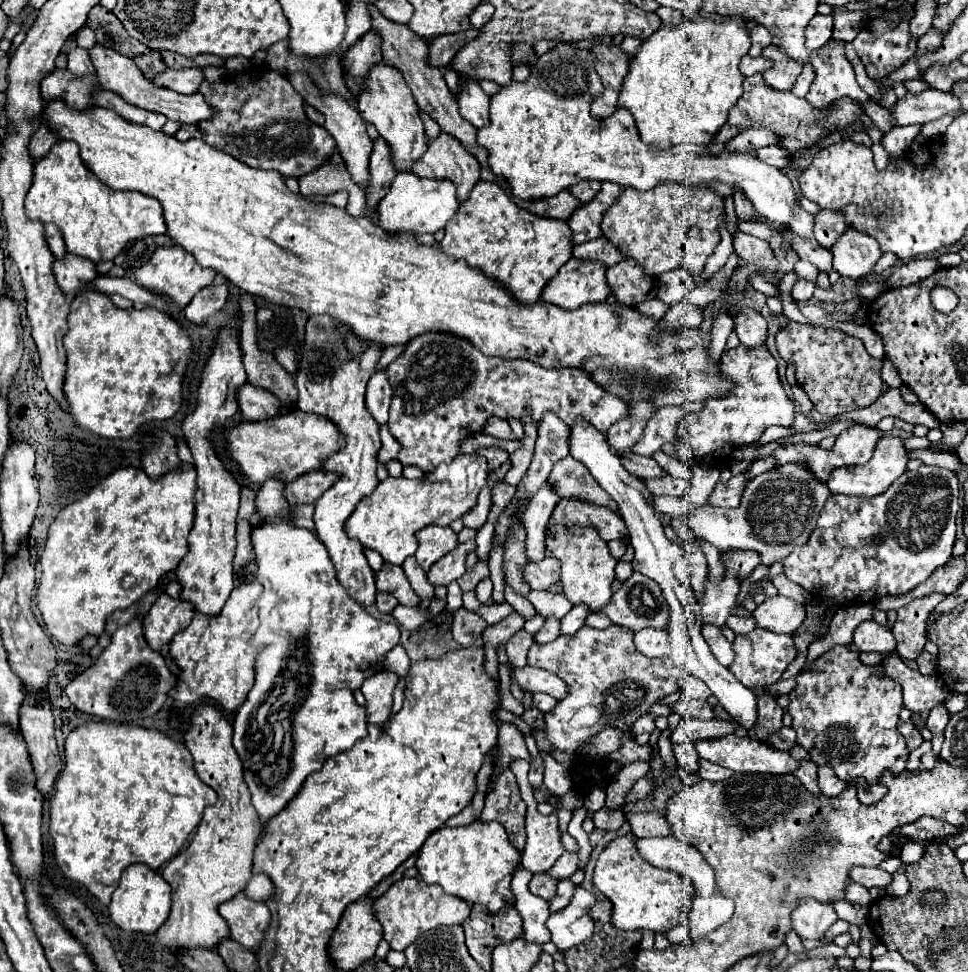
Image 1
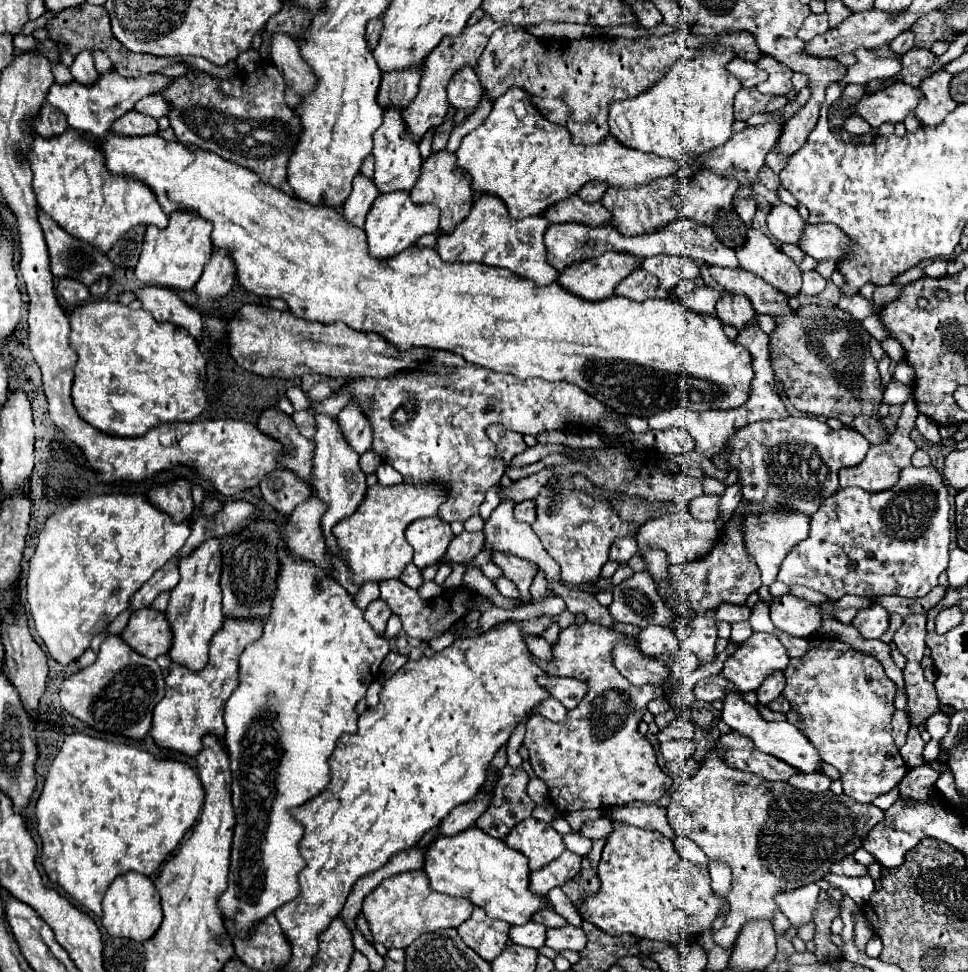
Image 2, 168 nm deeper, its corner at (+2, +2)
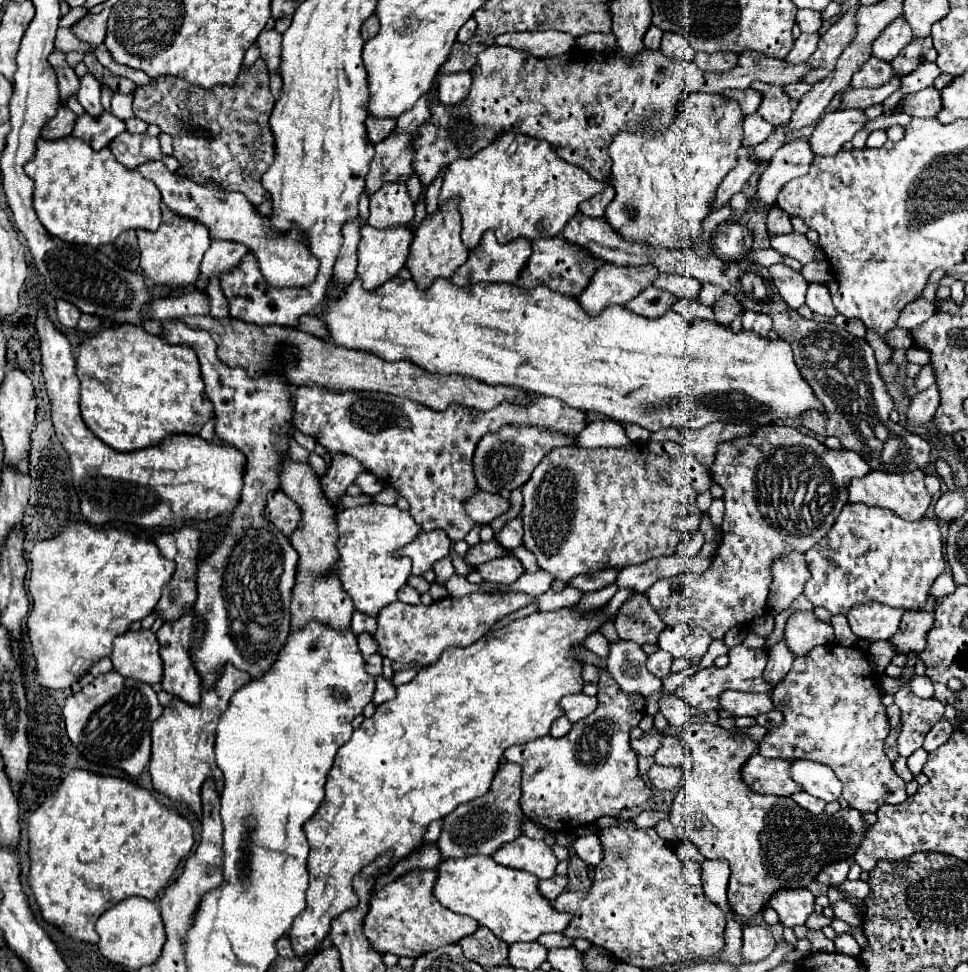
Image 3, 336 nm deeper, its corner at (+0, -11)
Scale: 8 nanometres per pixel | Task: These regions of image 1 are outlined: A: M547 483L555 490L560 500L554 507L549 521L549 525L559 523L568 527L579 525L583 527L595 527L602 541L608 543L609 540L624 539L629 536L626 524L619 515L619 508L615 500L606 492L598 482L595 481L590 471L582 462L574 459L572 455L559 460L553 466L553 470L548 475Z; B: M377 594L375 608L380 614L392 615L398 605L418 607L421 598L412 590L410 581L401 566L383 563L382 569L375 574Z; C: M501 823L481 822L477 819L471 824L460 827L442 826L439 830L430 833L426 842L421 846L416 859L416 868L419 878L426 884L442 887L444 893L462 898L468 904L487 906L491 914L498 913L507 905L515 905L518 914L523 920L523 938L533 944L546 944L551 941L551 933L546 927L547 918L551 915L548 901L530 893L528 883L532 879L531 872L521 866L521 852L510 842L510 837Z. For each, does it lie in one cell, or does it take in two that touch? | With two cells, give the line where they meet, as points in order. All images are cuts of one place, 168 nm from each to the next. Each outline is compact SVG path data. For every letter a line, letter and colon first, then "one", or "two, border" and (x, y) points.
A: two, border (560, 499), (579, 499), (595, 505), (602, 505), (618, 514)
B: two, border (377, 592), (388, 591), (398, 604)
C: two, border (520, 865), (513, 871), (513, 876), (510, 879), (510, 891), (514, 896), (515, 904)

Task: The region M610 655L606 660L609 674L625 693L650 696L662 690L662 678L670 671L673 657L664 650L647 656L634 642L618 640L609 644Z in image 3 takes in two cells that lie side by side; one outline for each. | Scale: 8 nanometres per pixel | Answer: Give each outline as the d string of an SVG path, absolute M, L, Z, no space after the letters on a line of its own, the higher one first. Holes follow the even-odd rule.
M618 640L609 644L609 674L625 693L650 696L662 690L662 681L646 669L647 655L638 644Z
M657 650L652 655L647 656L646 669L648 669L649 673L662 680L662 678L671 673L670 665L672 665L672 660L673 657L670 656L670 653L664 650Z

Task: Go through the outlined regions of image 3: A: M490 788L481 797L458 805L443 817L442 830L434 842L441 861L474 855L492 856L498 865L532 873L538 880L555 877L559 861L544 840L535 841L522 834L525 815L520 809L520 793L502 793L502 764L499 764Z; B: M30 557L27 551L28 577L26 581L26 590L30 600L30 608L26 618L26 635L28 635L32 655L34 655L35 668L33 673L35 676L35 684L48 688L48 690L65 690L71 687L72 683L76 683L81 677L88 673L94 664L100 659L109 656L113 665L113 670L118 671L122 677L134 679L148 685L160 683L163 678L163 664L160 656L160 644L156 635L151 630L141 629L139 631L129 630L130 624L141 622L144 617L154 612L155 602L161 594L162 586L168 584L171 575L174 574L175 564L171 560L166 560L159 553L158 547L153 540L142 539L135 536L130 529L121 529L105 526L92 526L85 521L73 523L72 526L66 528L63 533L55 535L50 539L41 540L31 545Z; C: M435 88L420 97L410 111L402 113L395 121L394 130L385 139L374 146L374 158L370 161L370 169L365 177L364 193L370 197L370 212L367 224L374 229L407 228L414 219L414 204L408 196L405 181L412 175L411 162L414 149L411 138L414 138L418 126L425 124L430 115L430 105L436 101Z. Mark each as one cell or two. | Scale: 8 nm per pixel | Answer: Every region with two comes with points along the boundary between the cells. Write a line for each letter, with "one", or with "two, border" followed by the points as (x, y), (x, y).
A: two, border (522, 834), (516, 839), (503, 844), (491, 855)
B: two, border (129, 630), (119, 634), (112, 641), (112, 649), (109, 656)
C: two, border (404, 182), (400, 180), (385, 183), (370, 197)

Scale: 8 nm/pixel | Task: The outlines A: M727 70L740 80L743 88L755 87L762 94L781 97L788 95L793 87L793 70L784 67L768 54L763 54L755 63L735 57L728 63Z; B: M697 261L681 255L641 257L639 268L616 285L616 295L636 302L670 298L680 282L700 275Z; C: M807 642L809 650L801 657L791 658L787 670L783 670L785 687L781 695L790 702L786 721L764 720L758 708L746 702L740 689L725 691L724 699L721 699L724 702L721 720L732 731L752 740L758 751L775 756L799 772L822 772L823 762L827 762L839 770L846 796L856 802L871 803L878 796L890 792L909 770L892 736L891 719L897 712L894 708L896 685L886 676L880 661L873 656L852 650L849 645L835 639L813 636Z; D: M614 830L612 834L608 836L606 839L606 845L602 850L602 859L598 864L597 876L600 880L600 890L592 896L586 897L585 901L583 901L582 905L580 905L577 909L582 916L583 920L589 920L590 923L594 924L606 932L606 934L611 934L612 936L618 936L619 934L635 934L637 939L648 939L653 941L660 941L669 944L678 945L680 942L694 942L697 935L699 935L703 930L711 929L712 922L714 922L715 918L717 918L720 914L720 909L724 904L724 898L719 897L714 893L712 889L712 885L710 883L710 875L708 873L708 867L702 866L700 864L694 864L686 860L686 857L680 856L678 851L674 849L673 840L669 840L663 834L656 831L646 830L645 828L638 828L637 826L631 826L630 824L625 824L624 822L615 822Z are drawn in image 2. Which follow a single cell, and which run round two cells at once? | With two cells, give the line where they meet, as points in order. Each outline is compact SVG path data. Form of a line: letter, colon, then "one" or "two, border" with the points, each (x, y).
A: two, border (755, 64), (761, 67), (767, 73), (767, 76), (763, 81), (754, 86)
B: two, border (639, 268), (649, 271), (658, 281), (659, 285), (670, 295)
C: two, border (786, 721), (789, 721), (809, 741), (823, 761)
D: one

